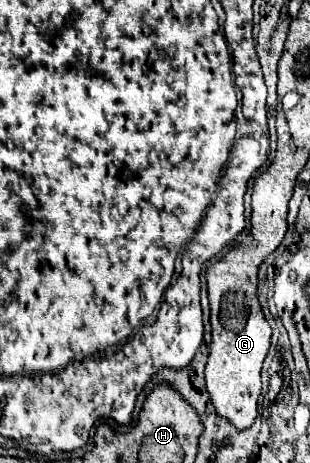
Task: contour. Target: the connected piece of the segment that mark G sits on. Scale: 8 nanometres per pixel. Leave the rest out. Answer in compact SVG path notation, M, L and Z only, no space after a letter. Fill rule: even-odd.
M249 241L249 251L229 251L219 263L209 265L205 273L209 307L211 307L211 329L213 341L209 345L209 357L205 367L205 385L215 413L225 417L237 431L245 431L253 425L257 417L257 399L261 393L261 365L267 357L271 345L271 327L265 321L259 301L257 301L257 269L263 259L277 249L281 241Z

